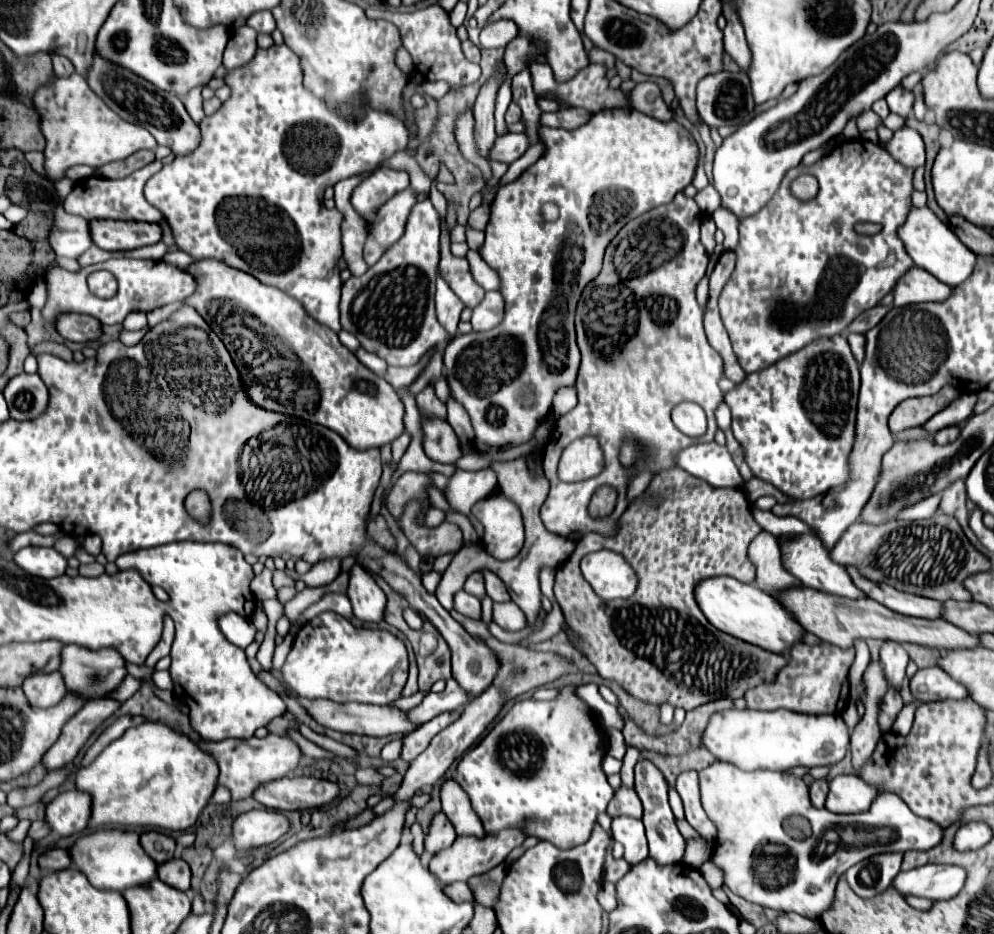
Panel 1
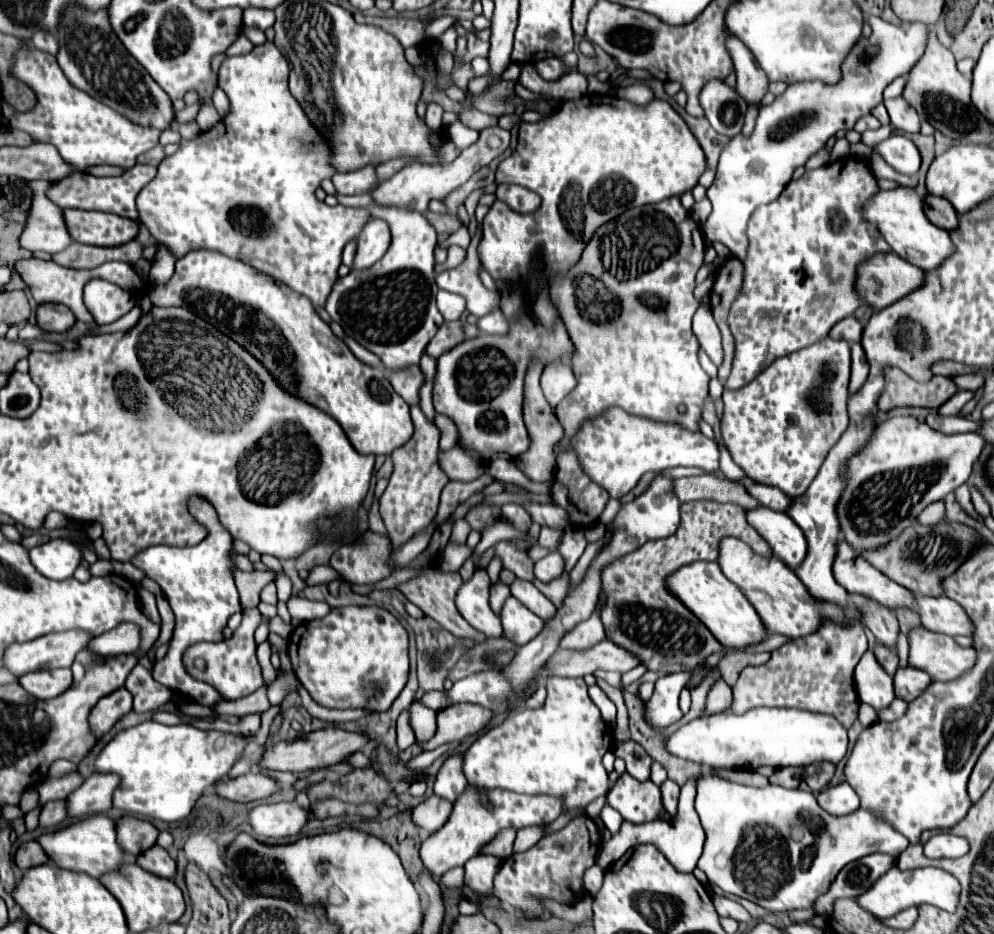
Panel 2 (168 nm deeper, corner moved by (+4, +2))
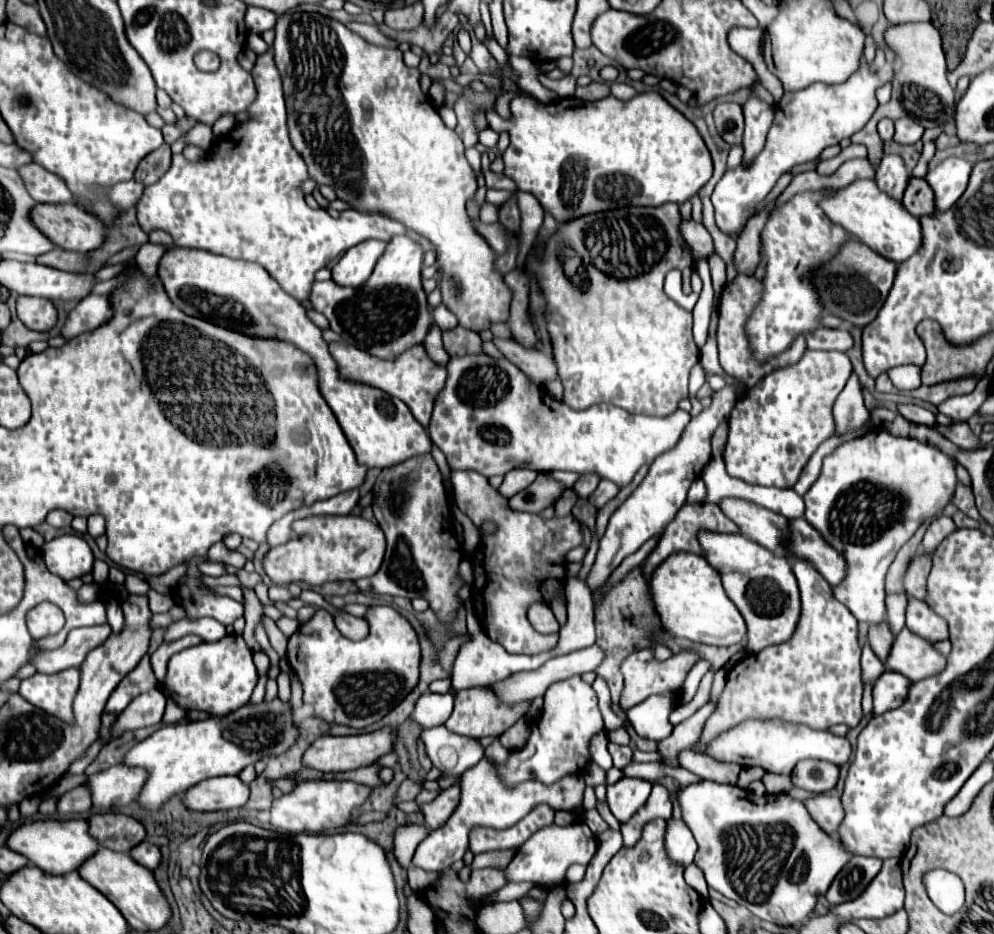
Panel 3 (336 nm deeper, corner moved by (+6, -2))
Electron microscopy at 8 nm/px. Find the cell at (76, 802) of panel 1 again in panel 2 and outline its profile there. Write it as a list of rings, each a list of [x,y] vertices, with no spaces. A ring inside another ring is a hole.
[[[91,774],[77,790],[73,790],[65,798],[67,816],[85,818],[85,816],[93,816],[93,814],[111,810],[113,788],[117,788],[117,776]]]

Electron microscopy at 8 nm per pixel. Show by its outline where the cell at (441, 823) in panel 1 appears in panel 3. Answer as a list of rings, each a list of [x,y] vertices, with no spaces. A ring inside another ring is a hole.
[[[451,786],[447,790],[441,790],[435,800],[431,800],[429,804],[425,804],[421,808],[421,812],[425,816],[425,824],[431,830],[441,828],[445,824],[445,820],[455,812],[455,808],[459,804],[459,796],[461,796],[461,786]]]

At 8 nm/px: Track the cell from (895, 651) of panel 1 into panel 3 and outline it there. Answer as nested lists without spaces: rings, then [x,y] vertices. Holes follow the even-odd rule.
[[[873,428],[865,436],[847,440],[823,458],[819,478],[803,496],[805,518],[829,546],[843,554],[847,562],[847,574],[837,586],[833,586],[833,594],[851,610],[857,620],[879,624],[885,618],[887,610],[883,580],[887,568],[891,566],[897,550],[915,534],[915,530],[929,520],[929,516],[943,512],[943,508],[951,502],[955,486],[955,462],[947,454],[913,438],[891,436],[883,428]]]

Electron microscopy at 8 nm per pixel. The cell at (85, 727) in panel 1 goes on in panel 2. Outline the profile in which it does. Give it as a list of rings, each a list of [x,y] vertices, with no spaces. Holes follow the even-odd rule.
[[[121,688],[121,690],[115,690],[113,694],[107,694],[105,698],[101,698],[91,714],[89,714],[89,728],[91,732],[101,738],[105,732],[111,730],[111,726],[121,718],[125,716],[129,710],[133,708],[133,696],[129,694],[127,688]]]

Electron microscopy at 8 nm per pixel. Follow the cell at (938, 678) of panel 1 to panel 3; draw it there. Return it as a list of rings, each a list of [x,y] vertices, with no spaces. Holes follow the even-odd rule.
[[[885,670],[873,684],[873,716],[899,708],[907,696],[909,684],[905,676]]]

